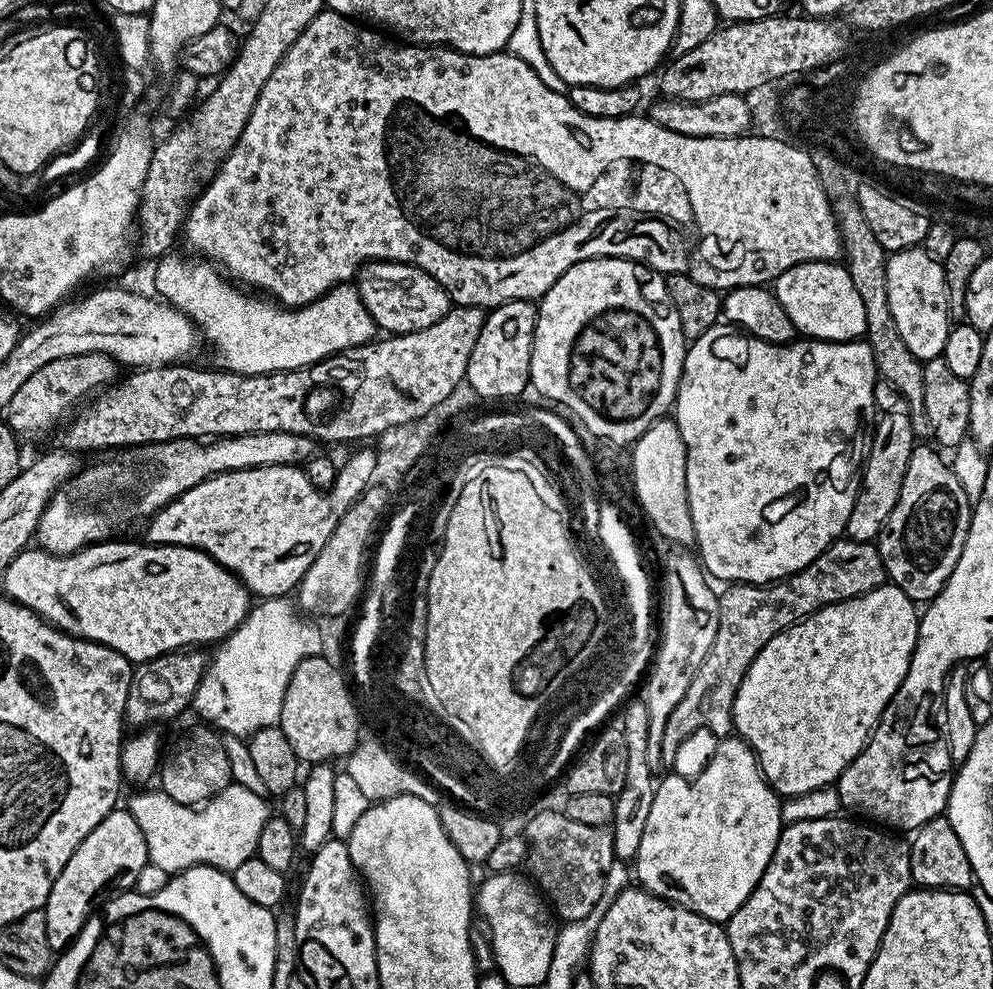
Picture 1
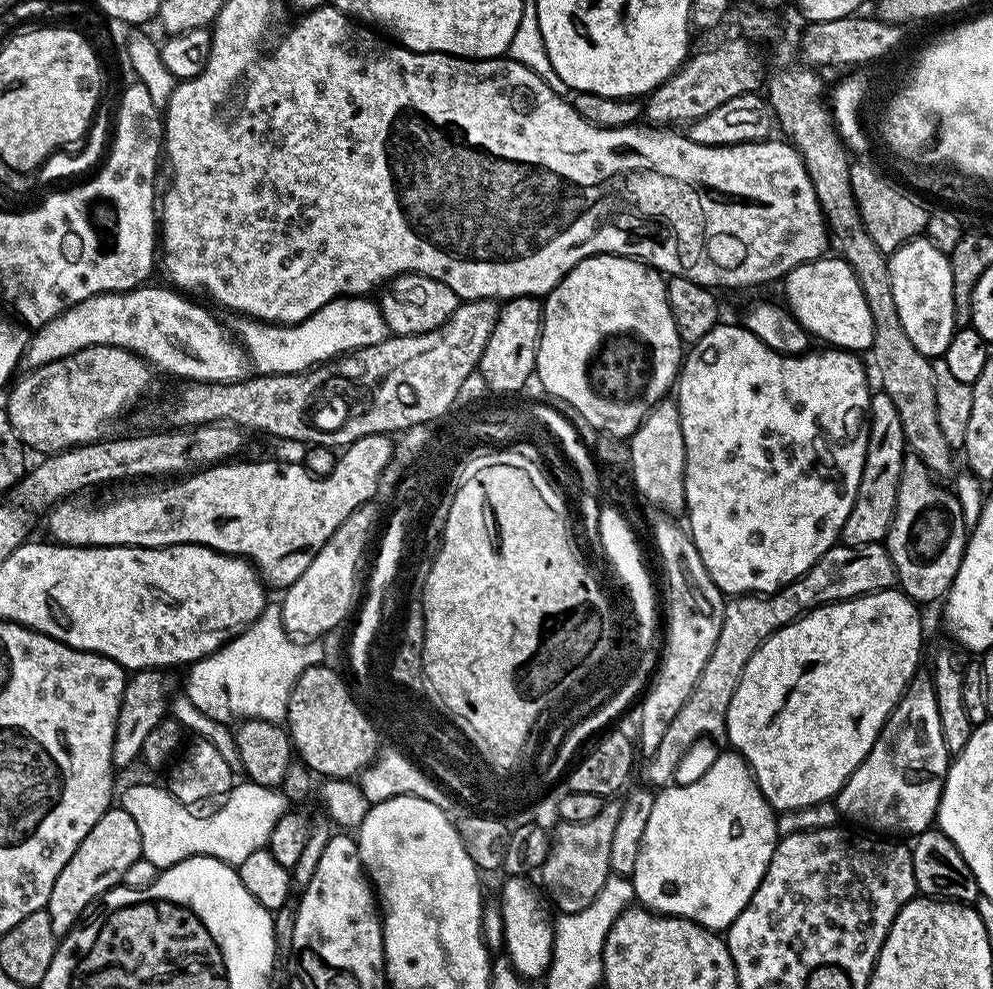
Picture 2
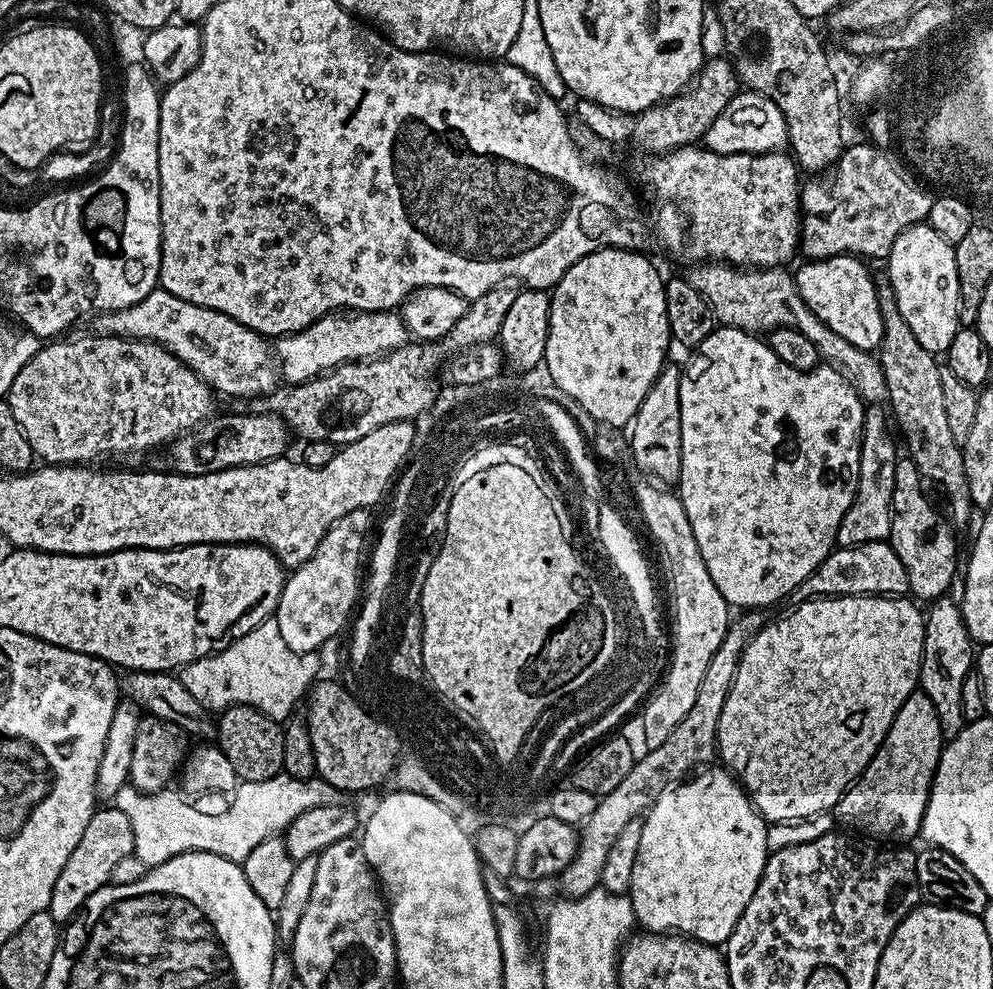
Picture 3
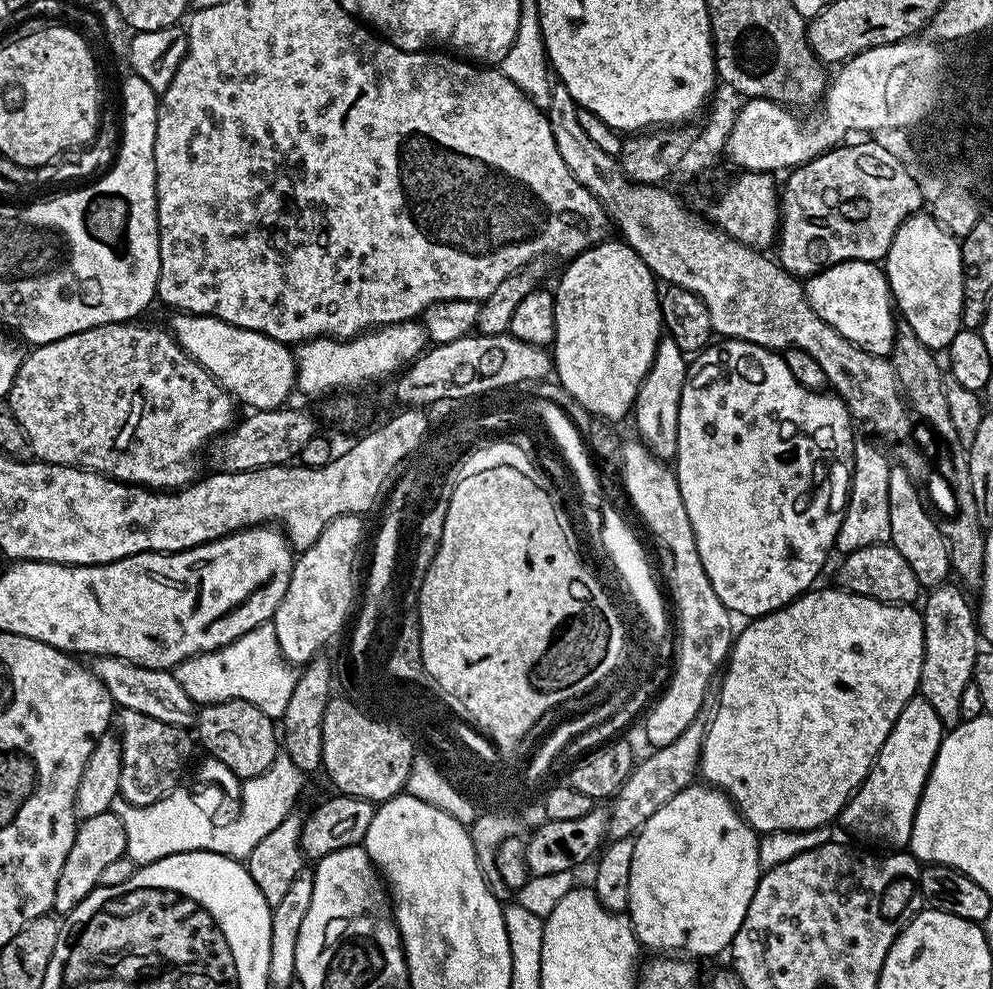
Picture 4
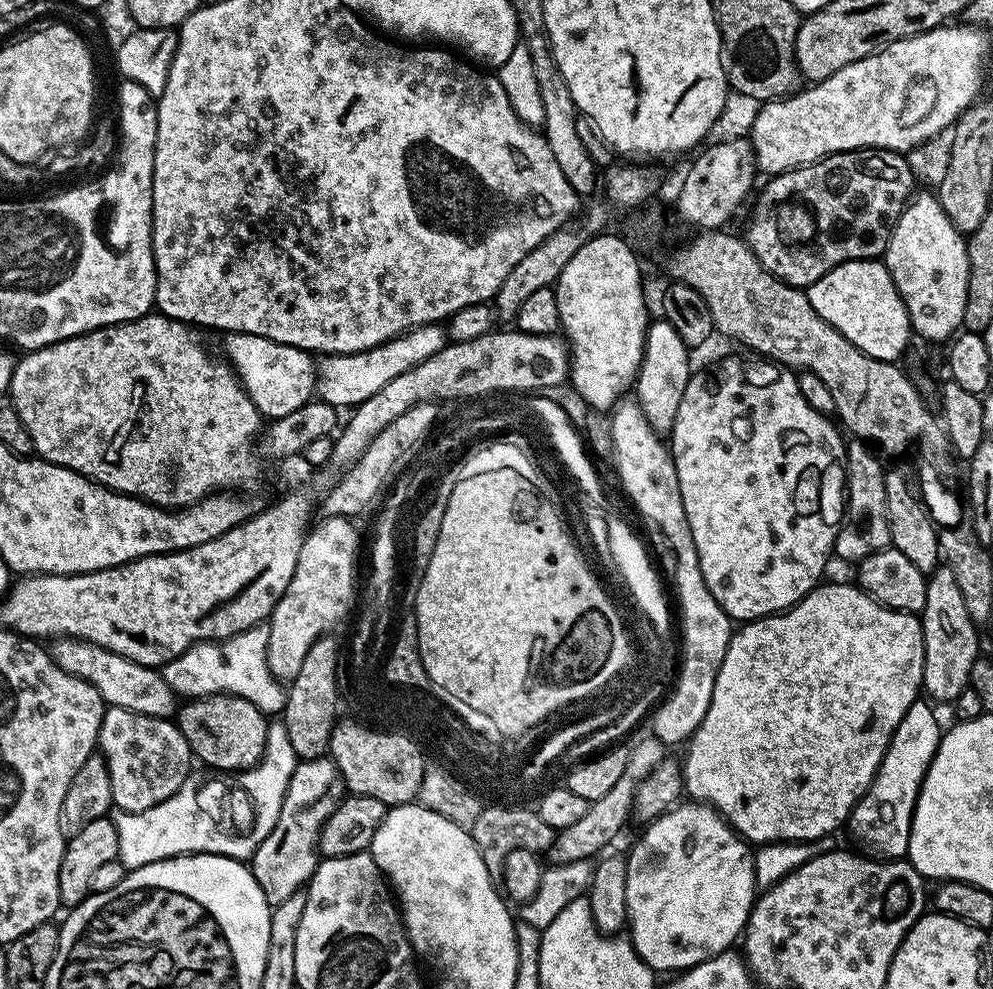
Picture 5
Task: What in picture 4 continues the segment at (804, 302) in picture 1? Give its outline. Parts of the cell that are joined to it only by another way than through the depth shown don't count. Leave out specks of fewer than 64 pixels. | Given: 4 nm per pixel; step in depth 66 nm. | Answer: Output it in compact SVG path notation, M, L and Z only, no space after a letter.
M847 260L823 268L815 276L807 277L804 292L818 318L838 330L842 338L875 356L891 357L898 320L894 315L894 301L892 291L888 288L888 277L884 275L883 267L879 263Z

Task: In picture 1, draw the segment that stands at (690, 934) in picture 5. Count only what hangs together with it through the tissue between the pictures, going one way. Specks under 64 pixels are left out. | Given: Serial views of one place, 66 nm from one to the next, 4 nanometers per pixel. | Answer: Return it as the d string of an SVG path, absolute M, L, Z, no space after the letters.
M724 738L712 752L712 757L708 760L708 765L696 776L696 781L687 780L684 776L668 776L663 781L657 783L654 803L650 805L650 815L646 822L646 830L642 833L642 843L638 845L638 854L634 861L634 876L638 879L639 887L647 892L653 892L662 900L668 900L672 904L680 904L684 908L697 912L700 916L705 916L708 920L726 922L734 915L739 908L748 900L748 895L756 889L756 883L762 878L766 866L776 849L776 843L782 831L782 821L780 818L781 797L776 795L776 791L768 784L768 780L760 772L760 763L756 761L756 754L745 740L739 738Z

